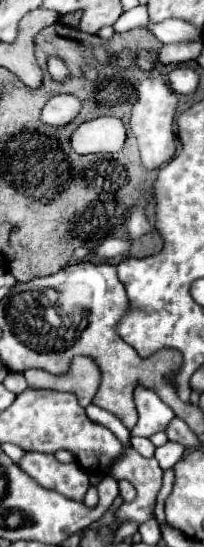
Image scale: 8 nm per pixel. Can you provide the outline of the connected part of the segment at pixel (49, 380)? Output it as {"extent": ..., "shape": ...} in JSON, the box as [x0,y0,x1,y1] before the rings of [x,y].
{"extent":[39,356,101,408],"shape":[[[75,356],[73,368],[67,370],[65,376],[63,374],[55,376],[45,370],[39,370],[39,388],[73,392],[83,408],[91,404],[99,382],[101,382],[101,370],[91,356]]]}

